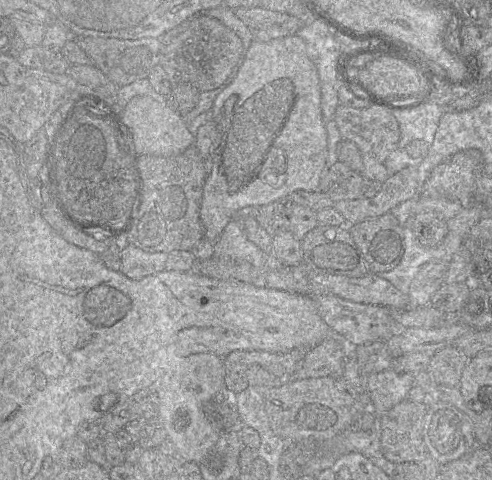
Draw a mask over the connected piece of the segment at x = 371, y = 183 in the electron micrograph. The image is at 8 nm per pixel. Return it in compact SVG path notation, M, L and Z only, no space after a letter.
M337 161L322 177L319 190L338 202L373 197L381 190L382 184Z

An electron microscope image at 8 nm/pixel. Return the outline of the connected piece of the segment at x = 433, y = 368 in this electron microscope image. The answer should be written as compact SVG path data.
M453 345L438 350L431 356L426 371L438 384L458 387L464 368L470 360Z

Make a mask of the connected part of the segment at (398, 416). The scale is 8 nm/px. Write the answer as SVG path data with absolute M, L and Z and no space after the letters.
M408 398L387 411L381 418L381 451L383 456L395 463L420 463L429 456L423 440L423 421L428 403L417 403Z

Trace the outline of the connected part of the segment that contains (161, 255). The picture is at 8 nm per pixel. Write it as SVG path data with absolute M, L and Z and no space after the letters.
M127 244L121 250L120 272L132 280L141 280L146 276L166 269L168 254L165 252L148 253Z

